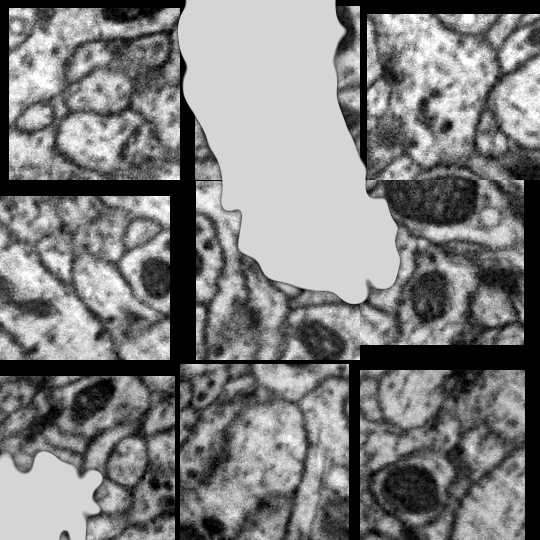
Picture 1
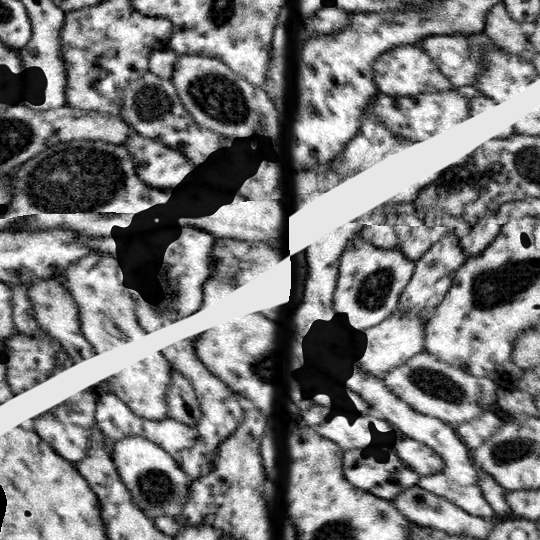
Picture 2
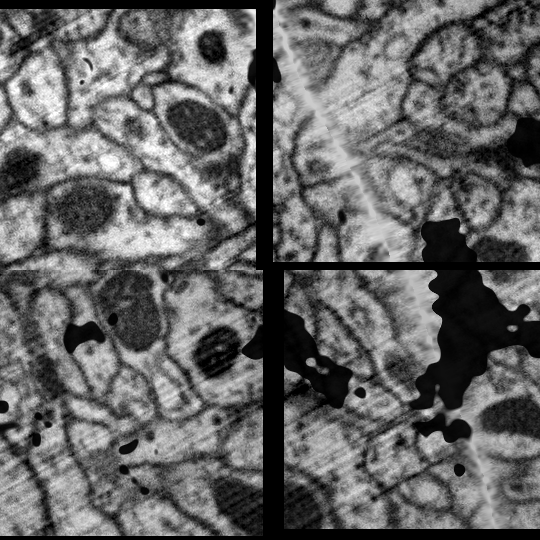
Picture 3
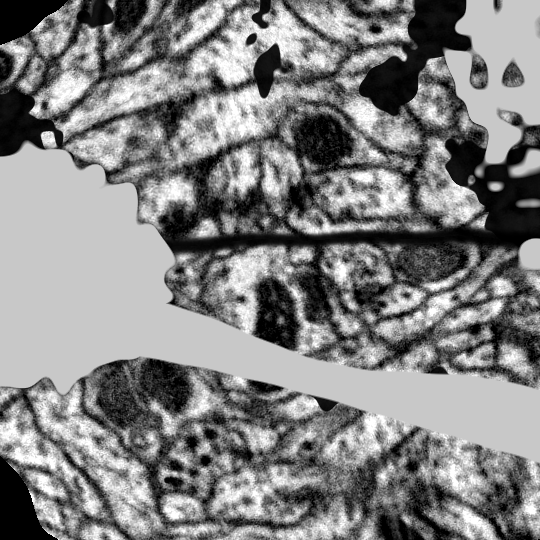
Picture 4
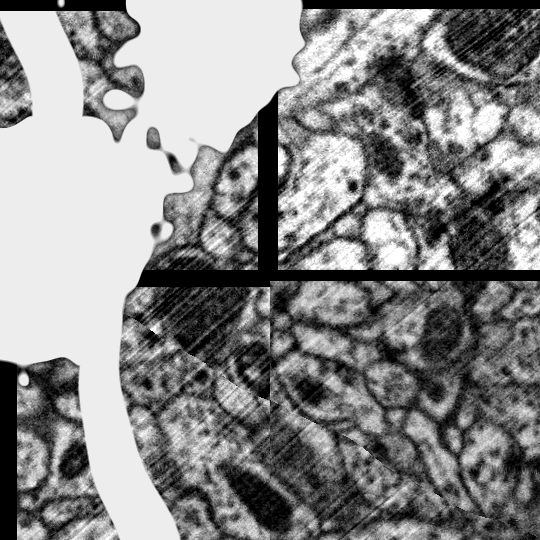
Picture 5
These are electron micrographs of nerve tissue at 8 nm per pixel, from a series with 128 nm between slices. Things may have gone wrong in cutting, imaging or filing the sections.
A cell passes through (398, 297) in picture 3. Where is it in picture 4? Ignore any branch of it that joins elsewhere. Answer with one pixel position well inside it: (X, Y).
(452, 193)

